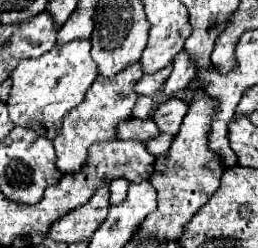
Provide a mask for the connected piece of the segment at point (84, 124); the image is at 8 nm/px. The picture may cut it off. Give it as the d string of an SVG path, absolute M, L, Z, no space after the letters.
M135 62L133 66L127 66L123 72L119 72L115 78L97 78L93 82L93 86L89 88L89 94L85 96L85 100L81 102L81 106L73 108L61 126L61 132L57 134L53 146L55 146L55 154L57 154L57 168L61 170L61 174L75 174L79 172L89 156L89 148L93 144L101 144L101 142L109 142L117 138L117 126L123 120L129 120L133 114L133 106L139 98L139 94L133 90L133 86L139 82L139 78L143 76L139 62Z

